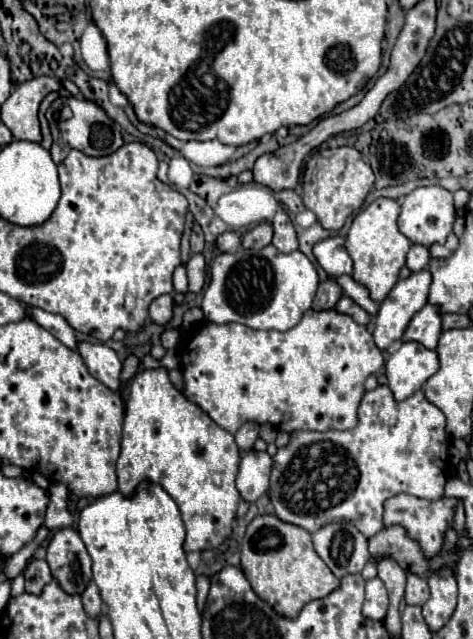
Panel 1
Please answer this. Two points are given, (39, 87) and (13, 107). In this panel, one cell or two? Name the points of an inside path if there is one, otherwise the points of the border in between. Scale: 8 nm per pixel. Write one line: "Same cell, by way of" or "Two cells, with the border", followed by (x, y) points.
Same cell, by way of (23, 100), (19, 110)

